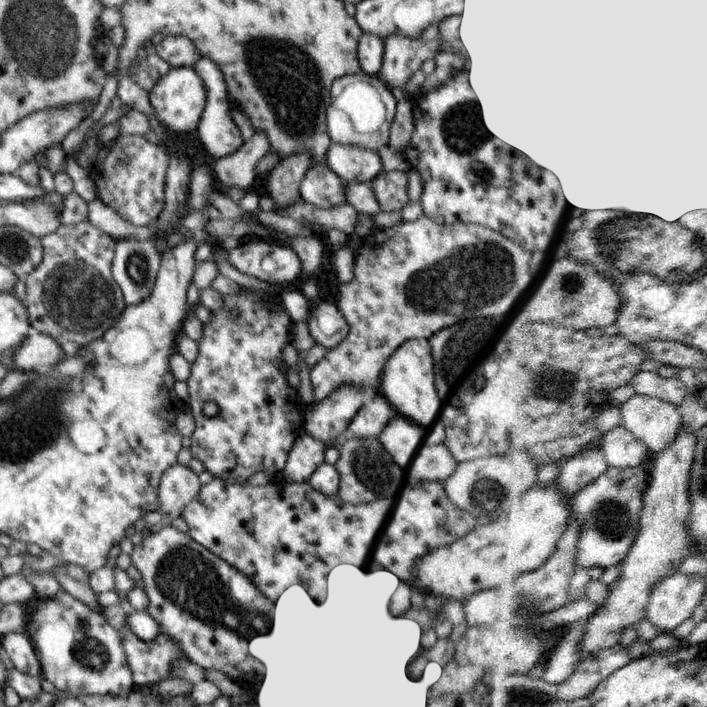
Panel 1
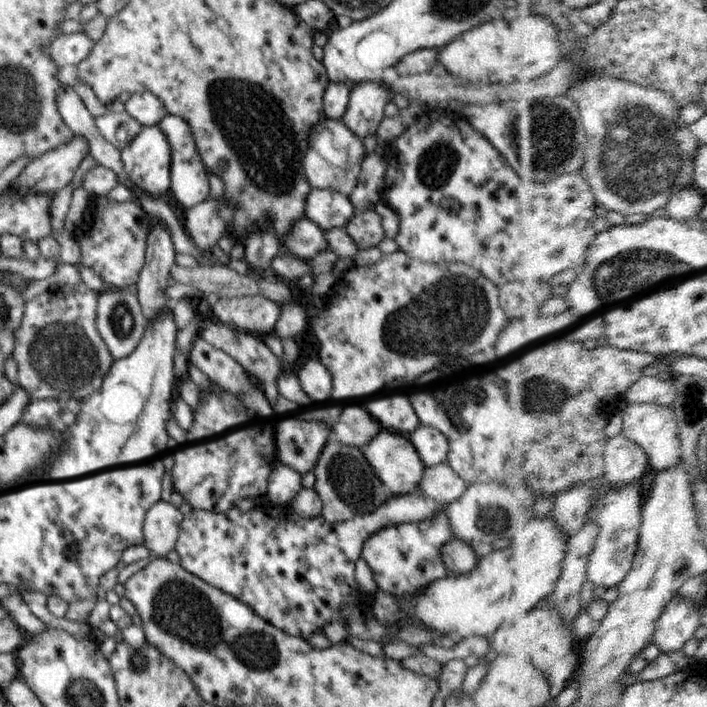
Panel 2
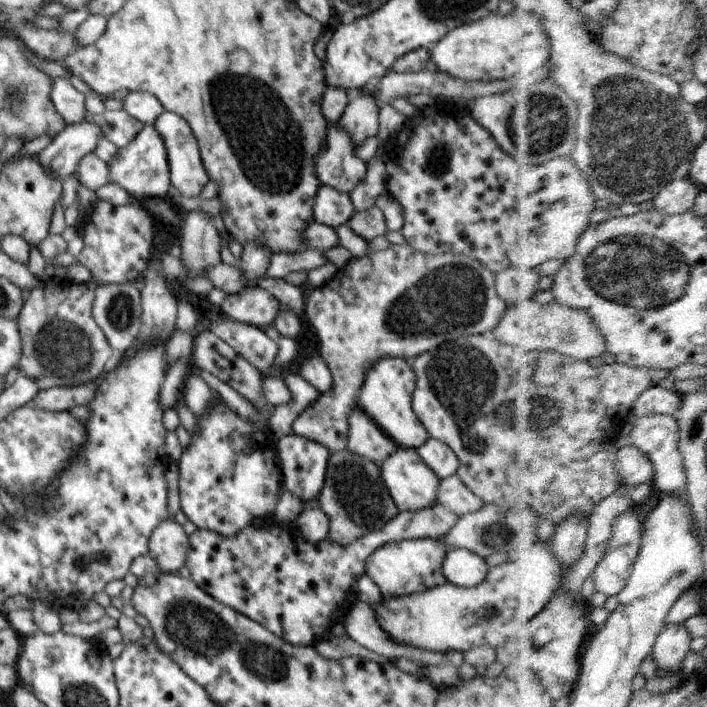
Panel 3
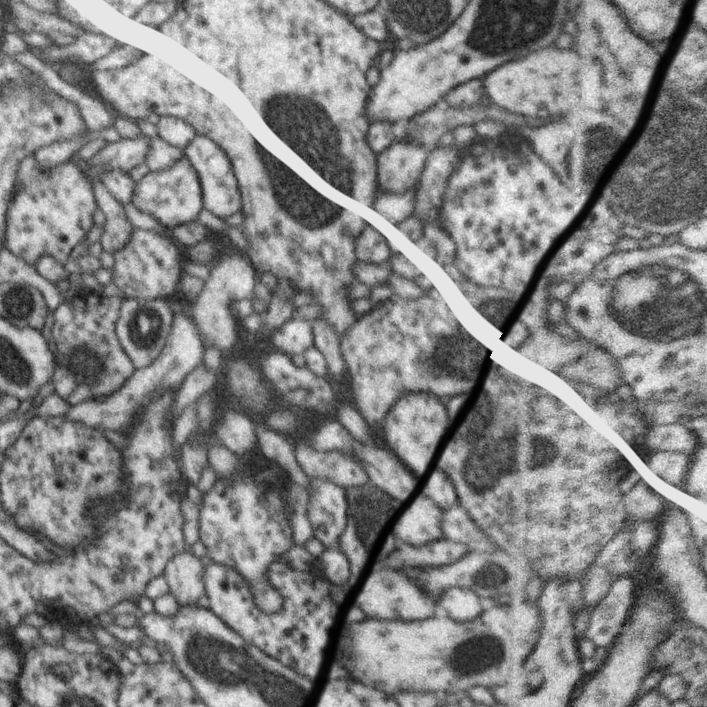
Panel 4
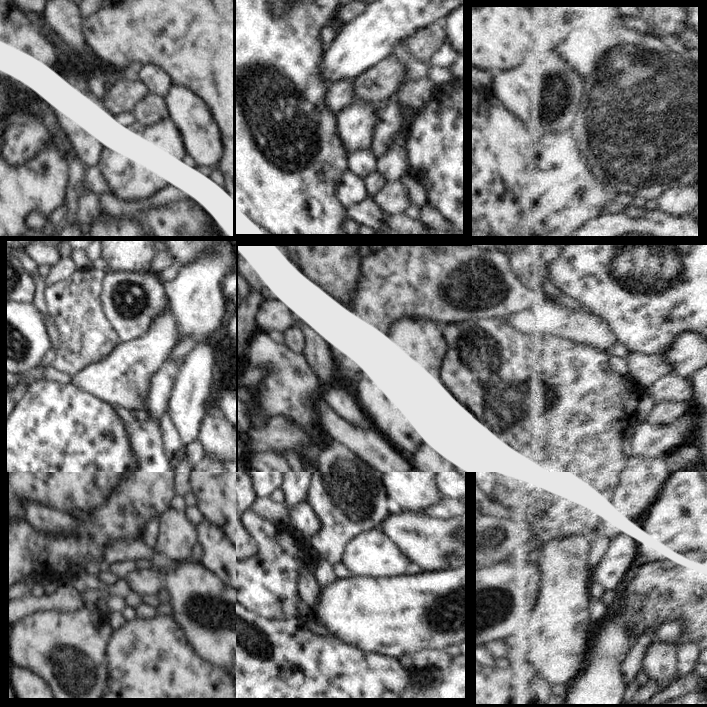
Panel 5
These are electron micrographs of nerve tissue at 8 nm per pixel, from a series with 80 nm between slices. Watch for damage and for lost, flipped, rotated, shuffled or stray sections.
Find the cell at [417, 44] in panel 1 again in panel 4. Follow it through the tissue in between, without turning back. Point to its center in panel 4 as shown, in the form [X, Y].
[400, 167]

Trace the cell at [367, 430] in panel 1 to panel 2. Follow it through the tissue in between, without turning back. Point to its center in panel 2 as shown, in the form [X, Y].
[356, 427]

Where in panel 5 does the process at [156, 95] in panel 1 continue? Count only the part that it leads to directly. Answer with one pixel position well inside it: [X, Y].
[134, 171]

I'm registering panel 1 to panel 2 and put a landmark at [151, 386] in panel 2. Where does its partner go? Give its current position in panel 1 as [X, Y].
[166, 330]

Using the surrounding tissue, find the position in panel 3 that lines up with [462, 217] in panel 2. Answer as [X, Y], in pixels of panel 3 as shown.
[458, 207]

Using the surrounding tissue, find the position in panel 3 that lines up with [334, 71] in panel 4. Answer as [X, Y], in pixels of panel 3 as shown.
[284, 51]

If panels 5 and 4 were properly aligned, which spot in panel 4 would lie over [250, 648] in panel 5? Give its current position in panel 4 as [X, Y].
[284, 703]

